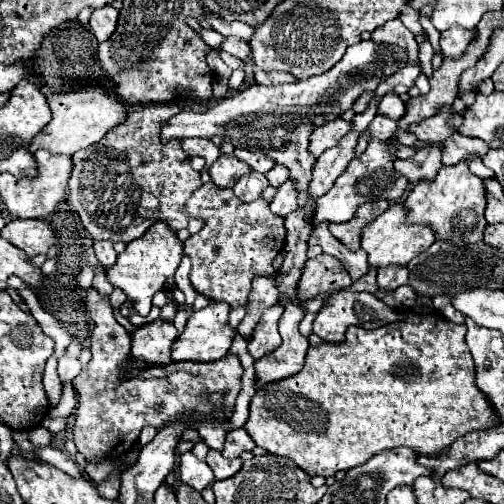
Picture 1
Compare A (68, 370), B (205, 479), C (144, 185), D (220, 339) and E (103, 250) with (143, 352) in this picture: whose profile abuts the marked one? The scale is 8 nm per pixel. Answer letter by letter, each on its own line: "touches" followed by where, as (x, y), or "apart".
A: apart
B: apart
C: apart
D: touches (171, 348)
E: apart

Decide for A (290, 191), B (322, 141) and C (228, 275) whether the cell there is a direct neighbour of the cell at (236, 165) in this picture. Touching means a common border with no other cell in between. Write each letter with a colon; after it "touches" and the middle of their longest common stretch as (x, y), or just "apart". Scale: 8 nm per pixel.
A: apart
B: apart
C: touches (220, 186)

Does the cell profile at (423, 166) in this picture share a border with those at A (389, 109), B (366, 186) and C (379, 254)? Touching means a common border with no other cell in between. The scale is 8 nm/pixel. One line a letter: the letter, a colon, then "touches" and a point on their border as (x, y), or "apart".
A: apart
B: touches (400, 173)
C: apart

